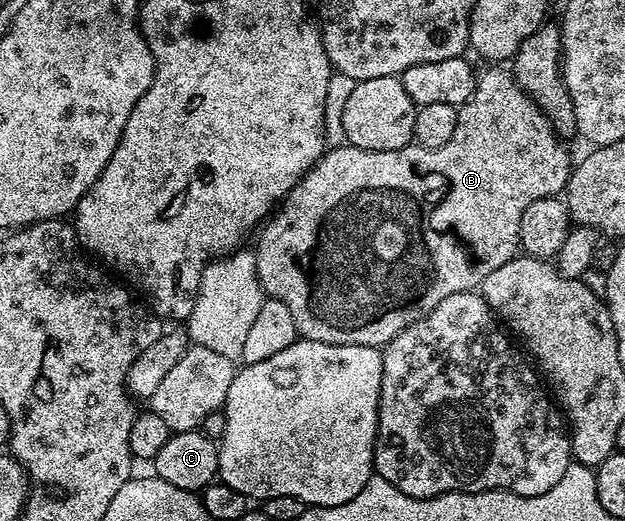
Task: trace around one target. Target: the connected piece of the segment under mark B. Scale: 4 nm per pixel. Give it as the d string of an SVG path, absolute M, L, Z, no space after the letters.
M500 66L489 68L492 68L489 72L479 73L472 97L459 105L458 127L454 130L454 138L450 138L446 146L423 148L421 144L413 142L406 148L381 152L362 150L347 142L329 147L315 166L305 172L303 178L288 191L274 215L263 225L265 228L260 236L260 245L254 248L256 277L260 280L265 297L286 302L294 318L296 331L303 339L327 344L361 344L371 348L390 343L397 334L406 330L406 326L430 314L430 310L434 310L442 298L479 289L484 279L498 270L498 266L510 262L517 255L520 248L520 223L526 206L530 206L530 202L538 202L538 198L560 196L567 189L568 177L574 167L574 160L568 157L569 145L557 136L540 107L520 89L511 71L504 69L503 72Z

